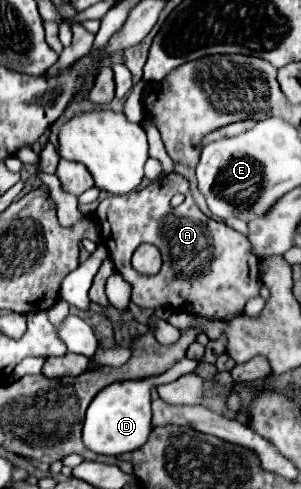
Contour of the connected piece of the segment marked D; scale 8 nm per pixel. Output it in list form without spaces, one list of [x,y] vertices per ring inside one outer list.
[[[154,378],[124,380],[124,382],[114,382],[110,388],[98,392],[84,418],[84,428],[82,428],[84,446],[98,454],[118,456],[146,444],[152,432],[152,408],[150,408],[152,386]]]

